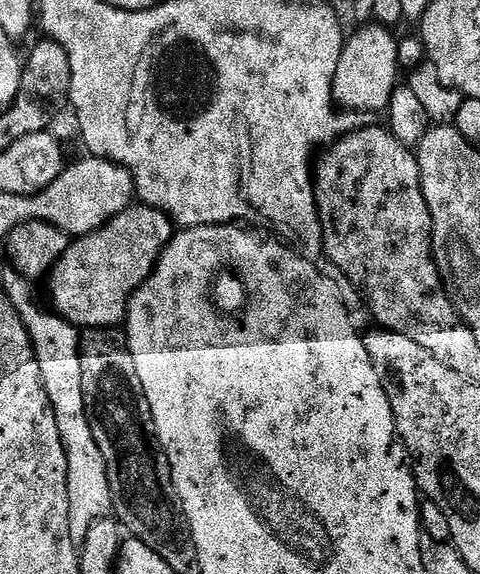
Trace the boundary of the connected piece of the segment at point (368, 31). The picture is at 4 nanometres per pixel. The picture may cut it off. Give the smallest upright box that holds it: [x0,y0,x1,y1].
[334,24,400,112]

